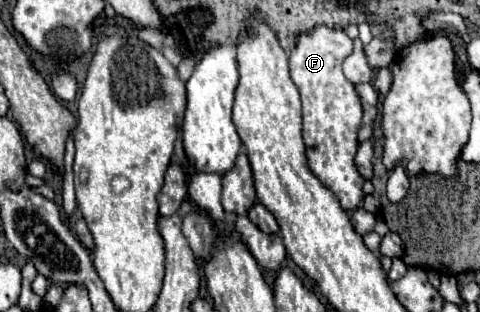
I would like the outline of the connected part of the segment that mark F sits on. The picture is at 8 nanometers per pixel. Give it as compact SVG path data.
M316 27L308 35L300 35L296 49L290 55L290 75L300 91L302 119L304 119L304 143L308 165L314 175L338 197L344 211L354 211L362 199L364 179L354 167L354 155L358 149L358 125L362 119L362 107L356 97L354 85L342 73L342 59L350 55L352 39L344 31L328 27Z

